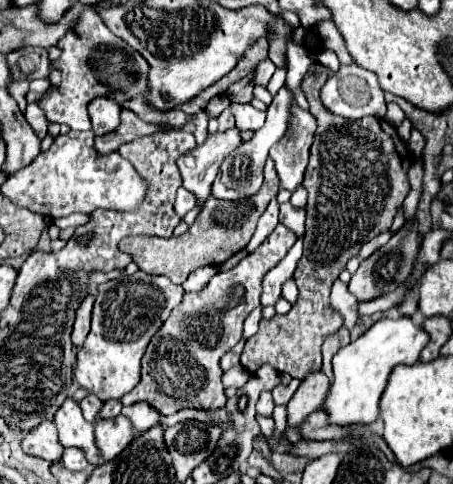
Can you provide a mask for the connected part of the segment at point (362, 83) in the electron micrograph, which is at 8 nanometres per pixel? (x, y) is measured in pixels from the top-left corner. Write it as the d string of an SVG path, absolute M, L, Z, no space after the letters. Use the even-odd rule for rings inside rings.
M356 63L342 65L336 75L328 79L328 83L322 87L322 103L340 117L346 119L362 119L362 117L386 117L386 101L384 91L378 87L378 77L372 71L366 71L364 67L358 67Z

